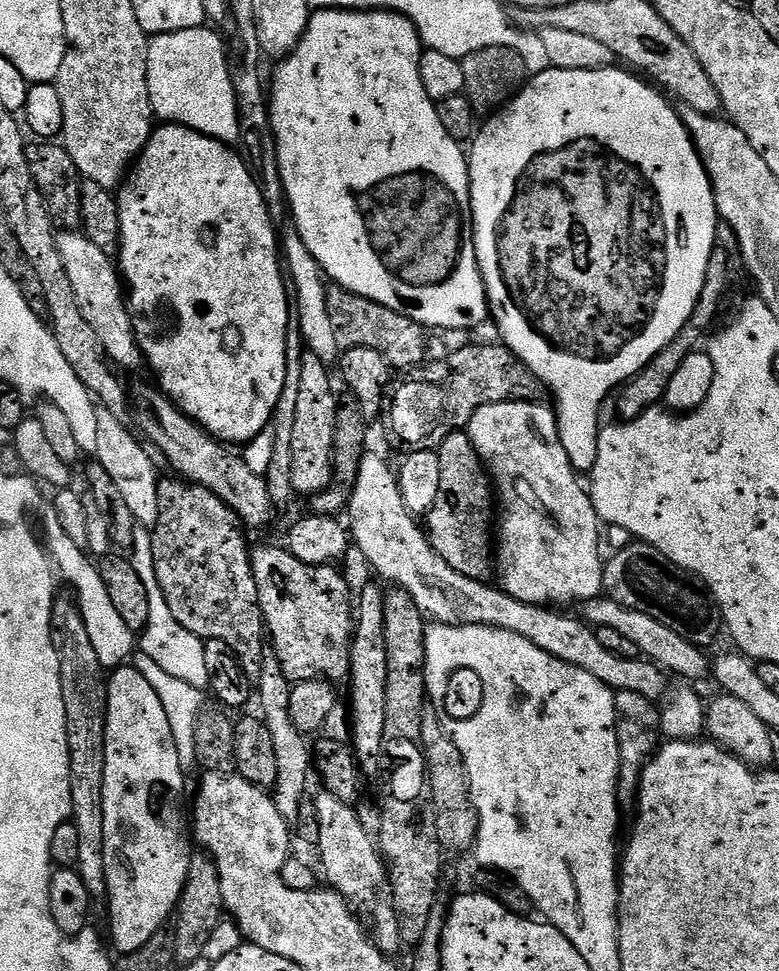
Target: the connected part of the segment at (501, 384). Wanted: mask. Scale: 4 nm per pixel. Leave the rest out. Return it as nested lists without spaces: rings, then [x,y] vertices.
[[[503,343],[496,344],[472,344],[469,348],[460,348],[457,352],[449,354],[445,360],[436,364],[436,384],[432,380],[408,380],[396,392],[396,397],[391,397],[390,407],[387,409],[388,420],[392,423],[392,432],[404,444],[408,446],[424,446],[427,440],[439,442],[449,432],[459,432],[467,429],[470,418],[482,406],[490,406],[498,402],[510,402],[511,400],[526,400],[529,402],[543,401],[546,389],[541,380],[526,367],[510,349]]]

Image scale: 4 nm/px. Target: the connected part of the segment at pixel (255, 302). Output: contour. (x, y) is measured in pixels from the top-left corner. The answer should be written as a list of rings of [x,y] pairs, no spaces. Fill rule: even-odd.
[[[165,123],[160,127],[153,131],[148,145],[136,157],[118,192],[122,222],[118,268],[126,285],[126,303],[132,314],[132,329],[136,331],[136,340],[140,344],[140,351],[144,353],[147,367],[156,371],[155,383],[160,391],[209,436],[216,437],[228,446],[244,444],[254,439],[267,424],[269,427],[273,423],[276,407],[282,398],[282,386],[286,386],[286,332],[290,292],[286,287],[282,256],[278,251],[278,228],[267,212],[262,190],[255,185],[238,151],[220,140],[203,136],[201,132],[183,128],[180,124]]]

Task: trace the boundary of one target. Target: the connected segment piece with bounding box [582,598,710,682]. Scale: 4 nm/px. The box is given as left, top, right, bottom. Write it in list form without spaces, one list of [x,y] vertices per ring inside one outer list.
[[[597,598],[588,601],[583,605],[582,616],[589,625],[596,628],[609,628],[610,630],[618,630],[618,634],[622,634],[630,642],[634,642],[634,646],[638,646],[641,657],[645,660],[652,661],[657,668],[665,673],[673,672],[676,676],[681,676],[681,681],[696,682],[692,680],[700,680],[710,672],[710,660],[707,660],[705,649],[696,647],[695,644],[686,642],[686,638],[682,638],[678,634],[674,634],[674,630],[670,630],[670,626],[662,626],[662,622],[658,622],[654,618],[650,618],[648,614],[642,614],[638,610],[630,610],[626,606],[622,606],[618,602],[607,598]]]

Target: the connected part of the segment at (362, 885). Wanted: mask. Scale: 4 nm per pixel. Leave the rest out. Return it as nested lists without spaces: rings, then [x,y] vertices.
[[[317,792],[314,813],[318,819],[319,841],[316,848],[320,853],[319,867],[323,879],[325,876],[328,879],[327,887],[335,890],[361,921],[367,922],[370,939],[376,949],[385,954],[396,954],[392,952],[402,948],[400,927],[388,886],[388,869],[384,866],[384,857],[380,855],[377,841],[373,833],[372,836],[368,833],[367,826],[360,821],[353,805],[334,798],[334,794],[329,792]]]

